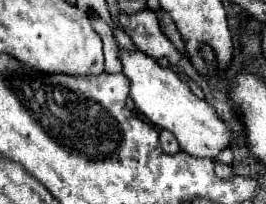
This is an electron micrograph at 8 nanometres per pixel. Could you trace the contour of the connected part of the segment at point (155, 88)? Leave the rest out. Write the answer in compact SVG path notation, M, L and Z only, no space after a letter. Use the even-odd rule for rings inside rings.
M120 52L118 54L122 62L122 72L130 78L130 98L134 100L136 108L154 124L160 128L166 128L174 132L184 152L190 156L206 156L216 158L222 150L230 148L234 142L234 136L230 128L220 120L220 116L214 112L214 108L206 102L196 98L186 82L182 82L170 68L162 68L154 58L146 56L144 52Z

